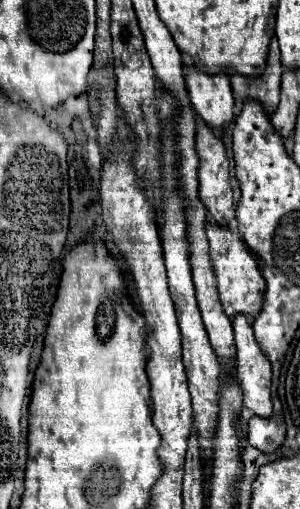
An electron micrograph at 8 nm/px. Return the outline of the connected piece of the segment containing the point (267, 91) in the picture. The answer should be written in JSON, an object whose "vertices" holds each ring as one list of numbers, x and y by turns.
{"vertices":[[272,38,270,42,270,52,268,52,268,62,266,70,262,76,242,76,242,74,232,74,232,90,238,102,242,100,256,100,264,104,266,112,272,114,276,110,276,102,280,98,280,74,284,72,284,64,280,62,280,50,278,50,278,40]]}

